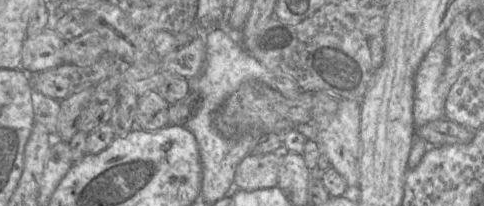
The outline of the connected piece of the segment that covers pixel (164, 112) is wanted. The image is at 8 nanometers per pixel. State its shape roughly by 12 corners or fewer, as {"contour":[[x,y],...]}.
{"contour":[[156,92],[138,97],[135,127],[169,125],[170,104]]}

